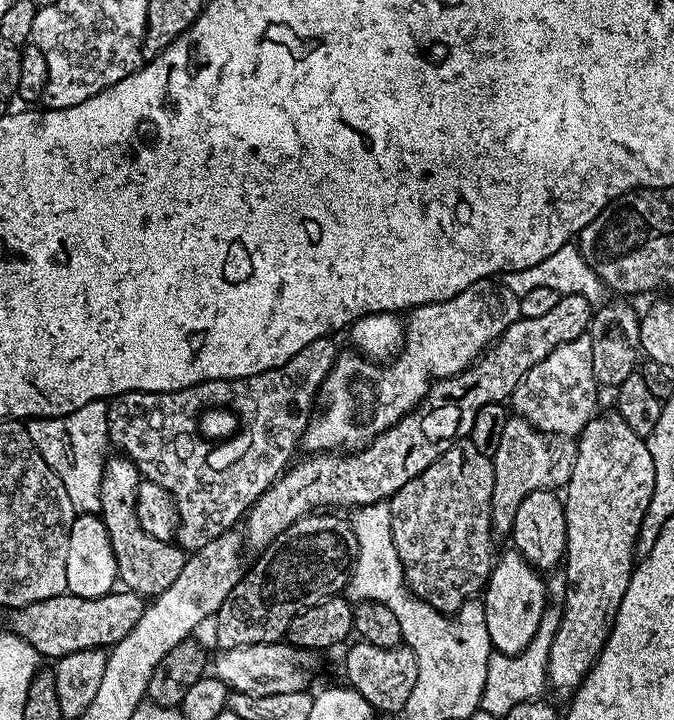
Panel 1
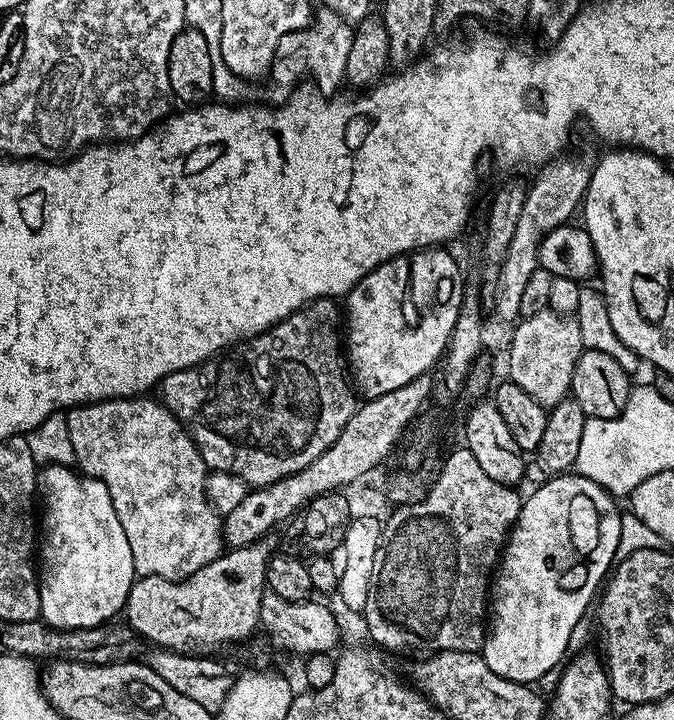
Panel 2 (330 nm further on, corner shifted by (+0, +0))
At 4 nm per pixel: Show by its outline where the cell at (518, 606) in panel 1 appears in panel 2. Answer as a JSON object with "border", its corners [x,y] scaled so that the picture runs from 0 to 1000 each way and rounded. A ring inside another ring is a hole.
{"border":[[[853,658],[820,660],[803,678],[780,689],[727,811],[727,860],[721,867],[715,910],[733,936],[789,953],[812,933],[823,935],[832,926],[837,904],[866,849],[880,843],[881,829],[921,765],[920,711],[914,700],[911,690],[887,675],[887,669]]]}

